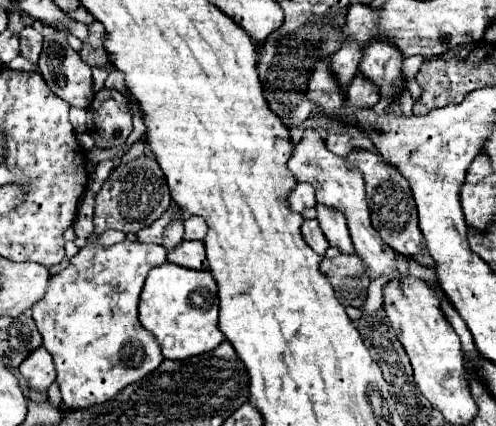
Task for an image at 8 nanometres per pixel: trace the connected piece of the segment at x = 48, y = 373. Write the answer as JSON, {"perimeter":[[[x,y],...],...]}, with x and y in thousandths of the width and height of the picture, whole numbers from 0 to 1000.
{"perimeter":[[[89,812],[69,822],[69,831],[60,831],[36,864],[44,883],[56,892],[56,906],[73,915],[97,915],[97,906],[113,892],[105,836]]]}

